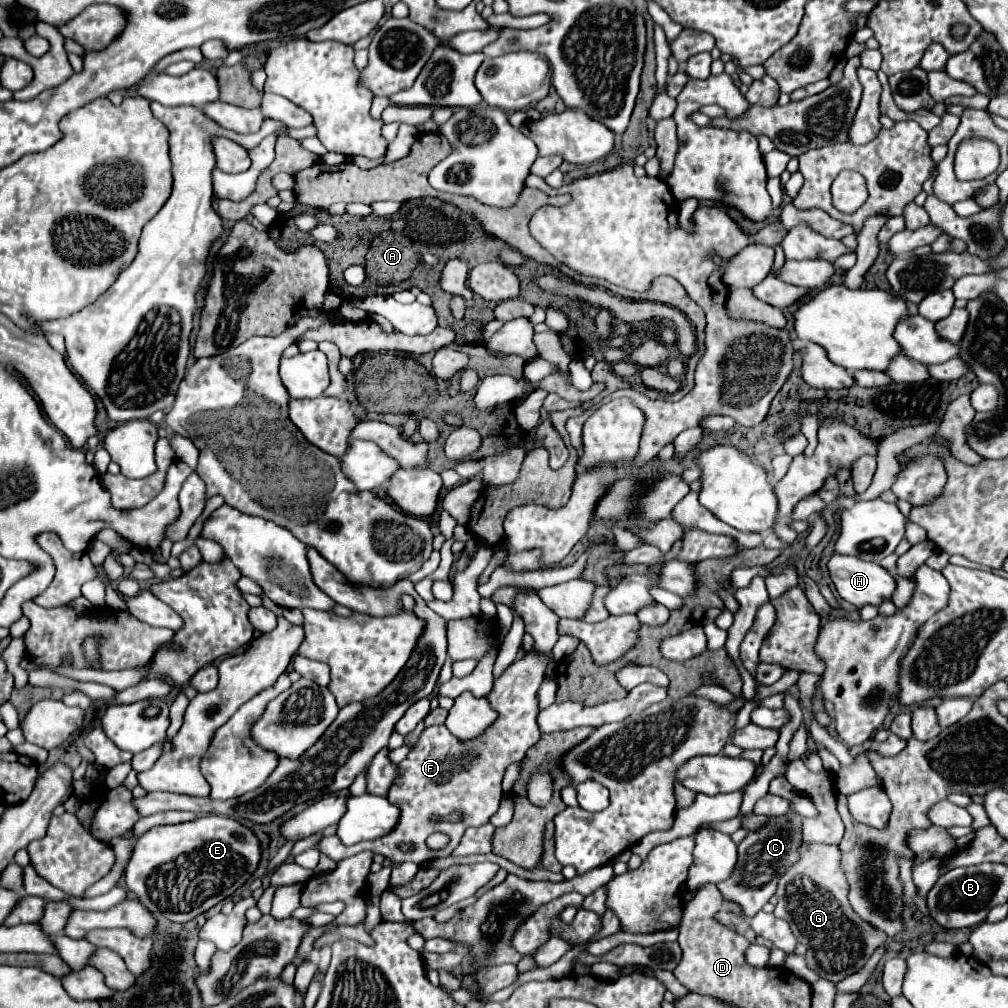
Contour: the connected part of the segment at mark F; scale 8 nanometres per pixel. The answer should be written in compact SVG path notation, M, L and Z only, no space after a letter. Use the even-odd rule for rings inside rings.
M520 589L512 603L514 611L522 615L526 623L526 633L534 637L534 651L526 653L522 659L516 659L496 681L492 691L488 693L488 703L498 711L498 719L482 733L478 739L458 739L454 737L446 725L434 725L426 727L418 739L418 743L410 749L408 757L400 763L402 777L396 781L396 785L390 789L390 803L394 803L398 809L402 809L402 815L398 819L398 827L376 841L362 841L352 847L346 847L340 843L336 835L322 839L320 851L328 855L334 861L346 859L360 851L374 851L382 853L386 859L394 863L424 863L438 857L448 857L452 849L460 843L462 831L468 827L480 827L488 823L490 815L496 813L500 799L502 799L502 779L508 769L508 765L518 763L524 759L526 751L540 739L540 727L538 727L538 689L546 677L546 669L552 659L552 647L558 641L558 615L550 611L536 591L532 589ZM452 811L458 811L462 815L460 821L442 821L432 823L432 815L446 817ZM432 833L446 833L450 837L450 843L444 849L430 849L426 845L426 839ZM396 837L396 839L394 839ZM406 837L406 839L400 839ZM406 841L414 845L414 851L402 853L398 851L398 843Z

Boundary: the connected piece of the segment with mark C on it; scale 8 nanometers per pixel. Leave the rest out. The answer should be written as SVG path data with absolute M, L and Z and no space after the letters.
M790 811L784 817L774 817L762 831L746 835L738 845L738 863L730 875L730 879L718 883L726 901L738 903L742 907L742 917L752 919L764 903L774 895L780 877L786 869L798 859L798 847L802 843L802 817Z

